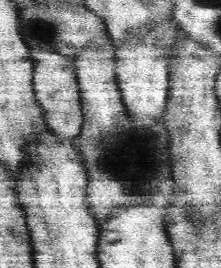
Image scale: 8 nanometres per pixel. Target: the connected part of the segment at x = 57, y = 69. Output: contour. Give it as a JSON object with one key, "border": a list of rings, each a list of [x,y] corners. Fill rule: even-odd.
{"border":[[[37,50],[37,53],[31,53],[30,58],[35,64],[32,81],[35,84],[37,102],[43,108],[43,121],[55,129],[57,133],[61,133],[65,137],[75,138],[82,129],[84,118],[73,57],[61,56],[51,52],[51,50]]]}

